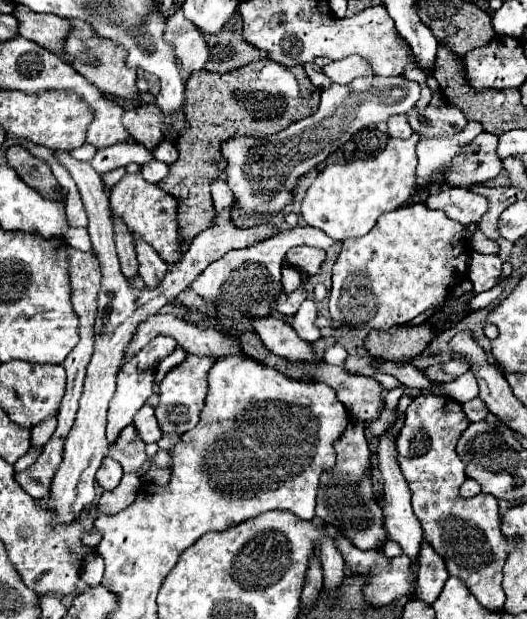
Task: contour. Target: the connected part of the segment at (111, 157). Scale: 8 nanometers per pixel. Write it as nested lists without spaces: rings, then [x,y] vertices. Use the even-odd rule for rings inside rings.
[[[130,142],[130,144],[114,144],[114,146],[108,146],[108,148],[102,148],[96,152],[96,156],[92,158],[92,168],[98,172],[98,176],[106,176],[108,172],[120,168],[120,166],[126,166],[130,162],[136,162],[136,164],[146,164],[154,160],[152,152],[142,148],[142,144],[138,142]]]

